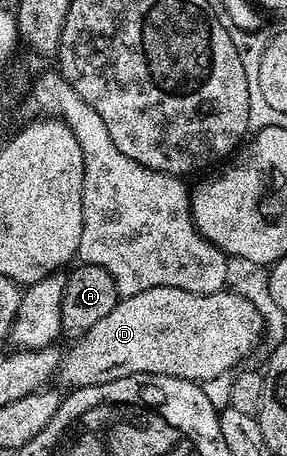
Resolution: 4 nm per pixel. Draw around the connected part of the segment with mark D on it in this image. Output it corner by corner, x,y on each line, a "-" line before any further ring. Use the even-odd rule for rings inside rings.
152,287
133,297
121,297
114,311
81,333
73,344
77,345
61,360
59,384
74,390
139,373
174,375
203,383
231,374
239,361
255,351
266,330
250,299
240,291
228,292
191,293
178,287

